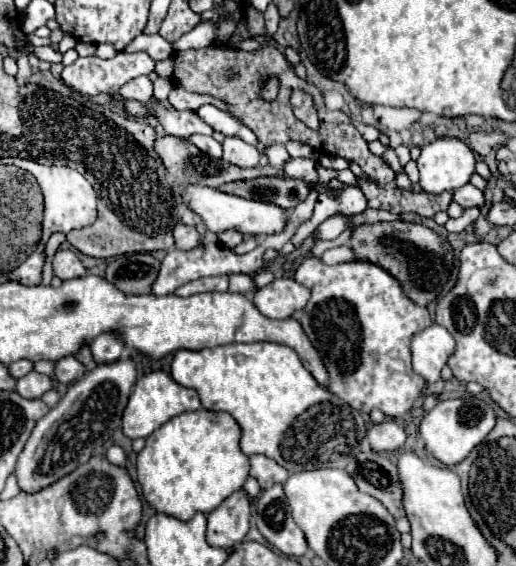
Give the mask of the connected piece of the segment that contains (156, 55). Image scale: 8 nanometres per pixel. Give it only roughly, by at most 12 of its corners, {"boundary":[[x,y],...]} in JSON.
{"boundary":[[140,34],[128,52],[146,52],[152,60],[174,54],[160,34]]}

